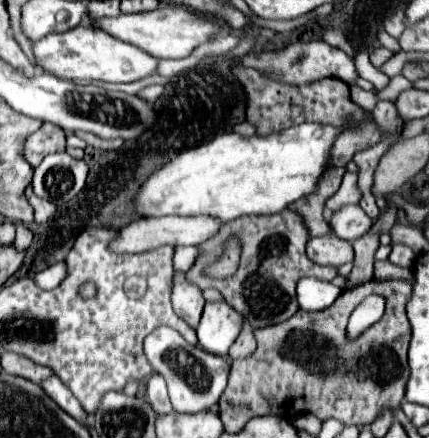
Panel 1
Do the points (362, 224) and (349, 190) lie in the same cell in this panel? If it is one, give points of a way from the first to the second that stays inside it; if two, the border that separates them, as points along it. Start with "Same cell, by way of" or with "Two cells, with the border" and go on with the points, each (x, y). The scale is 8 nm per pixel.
Two cells, with the border (328, 217), (331, 216), (331, 214), (335, 210), (340, 209), (340, 207), (343, 207), (344, 205), (359, 204)

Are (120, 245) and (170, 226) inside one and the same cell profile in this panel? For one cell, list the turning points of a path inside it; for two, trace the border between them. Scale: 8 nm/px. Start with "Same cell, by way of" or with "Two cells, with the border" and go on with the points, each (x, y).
Same cell, by way of (167, 225)

